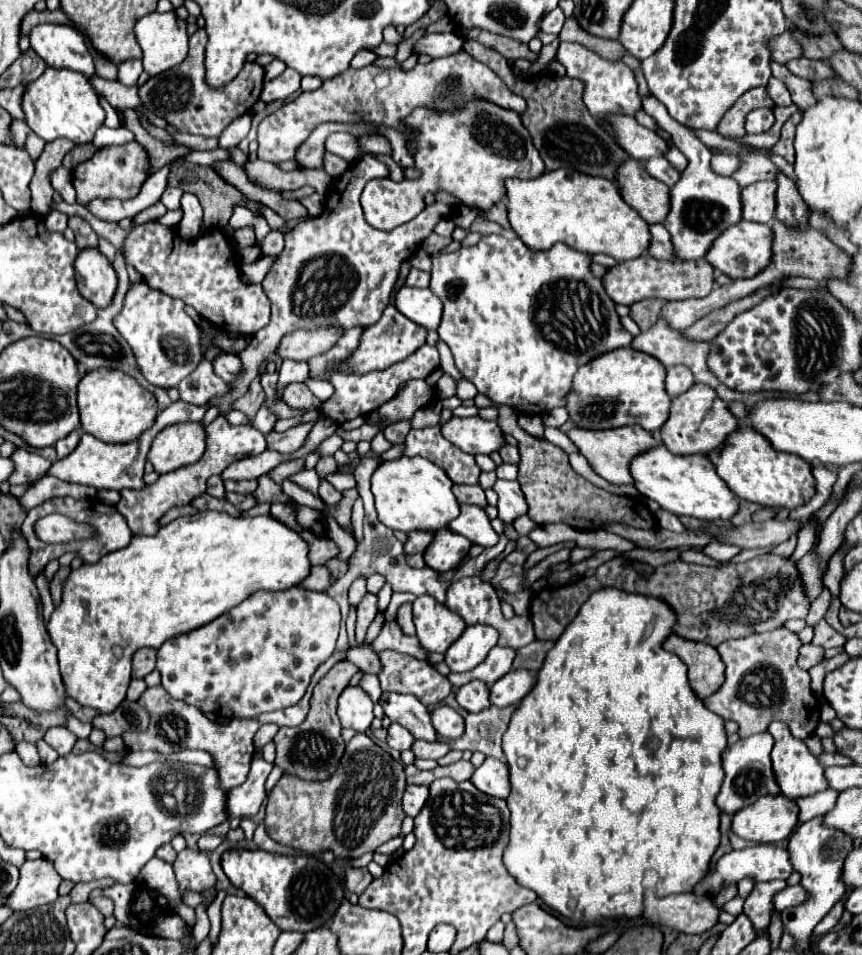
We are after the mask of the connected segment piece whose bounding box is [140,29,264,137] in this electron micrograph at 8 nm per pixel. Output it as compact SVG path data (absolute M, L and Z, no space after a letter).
M198 29L190 37L190 51L184 63L176 65L170 71L164 71L162 75L150 77L140 87L140 99L142 103L154 111L158 117L166 119L168 125L172 125L180 133L190 135L202 135L202 137L220 137L220 133L240 115L248 113L254 103L260 97L262 81L264 81L264 69L258 63L246 63L226 87L210 87L206 83L206 67L204 67L204 49L206 49L208 35L204 29Z

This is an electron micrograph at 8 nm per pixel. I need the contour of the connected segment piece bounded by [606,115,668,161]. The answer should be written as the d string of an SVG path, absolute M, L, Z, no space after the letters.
M608 115L606 123L612 129L614 141L634 159L646 161L668 151L668 141L636 123L636 119L630 115Z

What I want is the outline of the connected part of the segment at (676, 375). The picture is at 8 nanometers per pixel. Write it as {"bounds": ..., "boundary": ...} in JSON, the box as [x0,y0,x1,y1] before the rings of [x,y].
{"bounds":[666,365,694,397],"boundary":[[[674,365],[668,369],[666,391],[670,397],[676,397],[676,395],[688,391],[692,385],[694,385],[694,377],[686,365]]]}

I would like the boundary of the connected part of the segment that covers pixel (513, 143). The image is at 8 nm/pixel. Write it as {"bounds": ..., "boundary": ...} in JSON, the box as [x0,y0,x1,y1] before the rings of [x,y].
{"bounds":[364,99,544,229],"boundary":[[[470,99],[456,111],[414,109],[402,121],[408,141],[416,143],[414,169],[420,171],[416,179],[392,181],[372,179],[364,187],[364,217],[376,229],[394,229],[414,219],[424,207],[426,193],[446,191],[472,209],[490,209],[506,193],[504,179],[534,179],[544,173],[544,163],[532,145],[530,133],[520,121],[520,115],[498,107],[486,99]]]}

